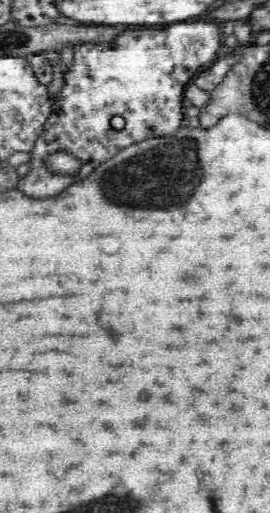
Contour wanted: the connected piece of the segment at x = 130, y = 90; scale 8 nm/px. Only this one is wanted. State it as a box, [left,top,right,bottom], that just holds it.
[18,20,224,198]

